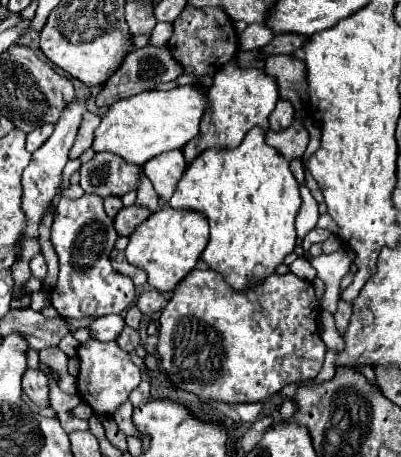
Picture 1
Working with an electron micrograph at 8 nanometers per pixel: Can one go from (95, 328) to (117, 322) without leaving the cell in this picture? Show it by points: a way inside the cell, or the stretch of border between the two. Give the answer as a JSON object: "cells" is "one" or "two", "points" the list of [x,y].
{"cells":"one","points":[[106,323]]}

